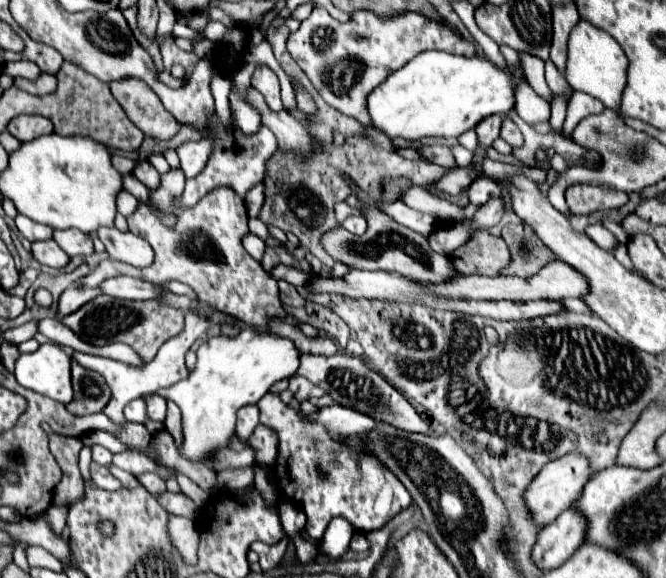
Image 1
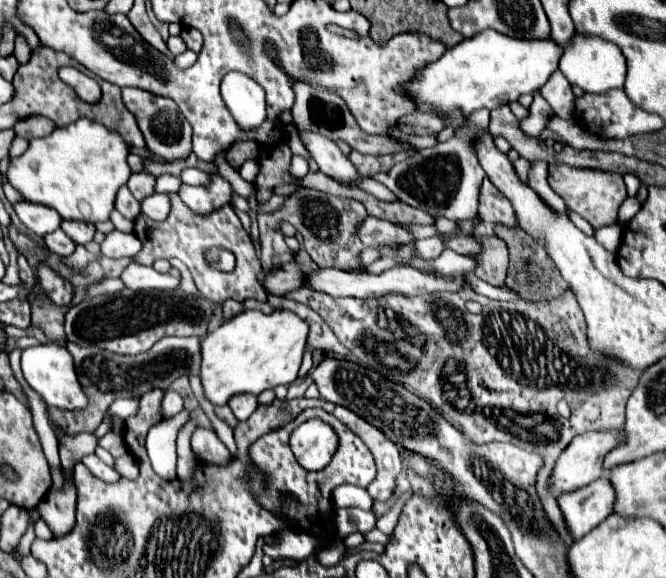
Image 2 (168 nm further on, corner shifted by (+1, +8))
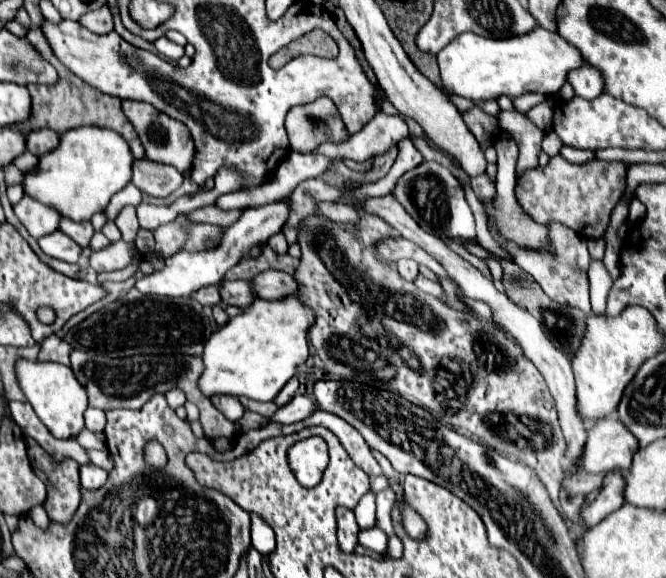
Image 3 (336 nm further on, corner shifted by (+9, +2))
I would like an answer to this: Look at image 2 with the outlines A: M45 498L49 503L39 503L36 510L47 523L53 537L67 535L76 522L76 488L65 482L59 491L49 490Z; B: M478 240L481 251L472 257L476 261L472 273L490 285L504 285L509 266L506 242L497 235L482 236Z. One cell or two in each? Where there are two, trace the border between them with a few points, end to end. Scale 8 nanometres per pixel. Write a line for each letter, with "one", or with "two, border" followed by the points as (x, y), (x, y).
A: one
B: one

